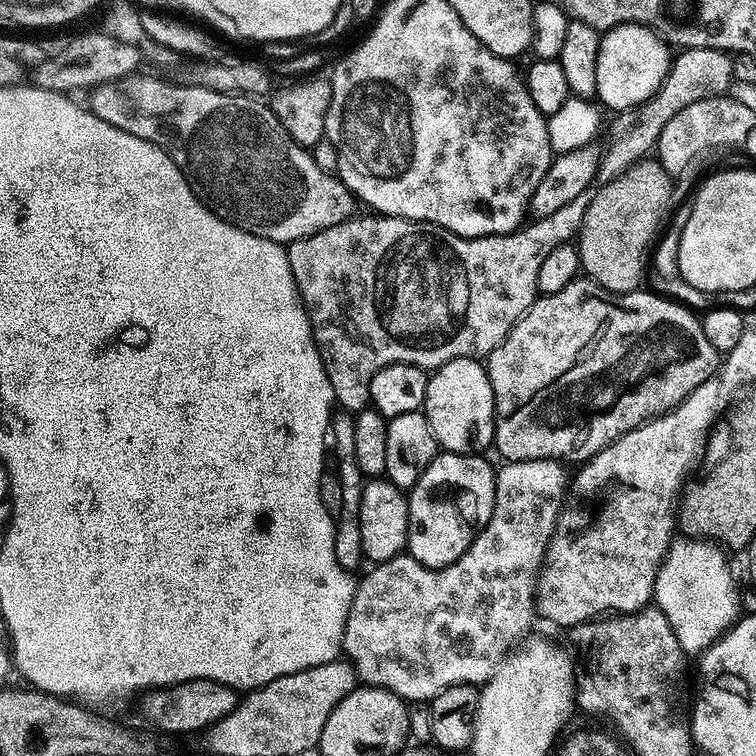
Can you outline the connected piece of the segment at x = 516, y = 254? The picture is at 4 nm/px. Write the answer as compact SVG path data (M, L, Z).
M591 187L582 190L582 194L578 194L578 198L566 202L566 206L554 210L554 214L546 214L546 218L541 220L533 219L532 224L525 223L522 230L508 232L504 236L479 236L468 240L437 224L427 224L424 220L407 220L401 216L367 214L368 216L358 217L359 215L357 215L355 218L343 220L341 224L335 224L326 230L318 230L306 238L294 240L287 245L290 270L294 274L294 282L296 289L300 292L300 300L304 303L304 309L308 311L312 337L324 363L324 375L336 395L336 404L346 412L353 414L363 412L370 404L368 398L370 378L374 378L374 374L378 370L391 364L413 364L425 370L435 370L441 368L447 360L486 358L491 354L506 338L506 334L510 334L513 326L527 314L528 307L537 300L538 270L542 266L542 258L546 258L546 254L550 254L550 250L557 248L559 244L567 244L577 239L582 226L582 218L586 218L586 206L590 206L592 201L592 193Z

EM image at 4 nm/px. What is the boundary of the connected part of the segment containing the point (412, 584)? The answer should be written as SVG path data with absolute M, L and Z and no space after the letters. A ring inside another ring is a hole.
M510 460L501 463L496 468L494 510L490 514L490 522L486 522L483 530L476 535L474 542L466 550L466 554L462 554L462 558L458 558L450 566L427 568L422 566L422 562L418 562L413 556L401 554L389 560L383 560L381 564L369 567L369 572L364 577L359 577L356 593L350 606L350 614L346 618L342 652L350 661L357 677L365 685L390 690L401 696L406 702L431 702L438 693L450 686L458 686L459 684L483 686L496 673L500 664L507 660L513 649L521 643L519 640L531 630L532 619L537 619L538 616L536 590L540 578L540 568L544 565L544 555L548 550L548 543L554 534L560 513L565 507L564 487L568 484L568 472L563 467L567 468L559 460Z

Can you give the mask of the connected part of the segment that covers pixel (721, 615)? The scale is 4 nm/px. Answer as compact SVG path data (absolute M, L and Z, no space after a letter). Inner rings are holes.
M704 538L696 540L673 539L664 565L660 567L654 604L666 614L678 646L686 654L703 654L706 649L719 639L738 619L740 612L740 592L732 581L732 572L728 569L728 560L719 547L708 544Z

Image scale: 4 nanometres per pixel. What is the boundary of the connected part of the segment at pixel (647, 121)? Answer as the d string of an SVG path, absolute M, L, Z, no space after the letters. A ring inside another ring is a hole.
M685 48L675 53L669 63L668 73L660 83L656 92L647 100L625 112L615 113L611 118L612 125L607 125L606 132L612 137L608 140L604 152L599 153L596 166L597 185L618 178L618 174L634 166L639 160L645 159L655 149L658 138L662 134L662 126L678 114L678 110L686 110L693 102L702 102L702 98L722 96L733 87L732 63L733 57L727 51L719 48Z

